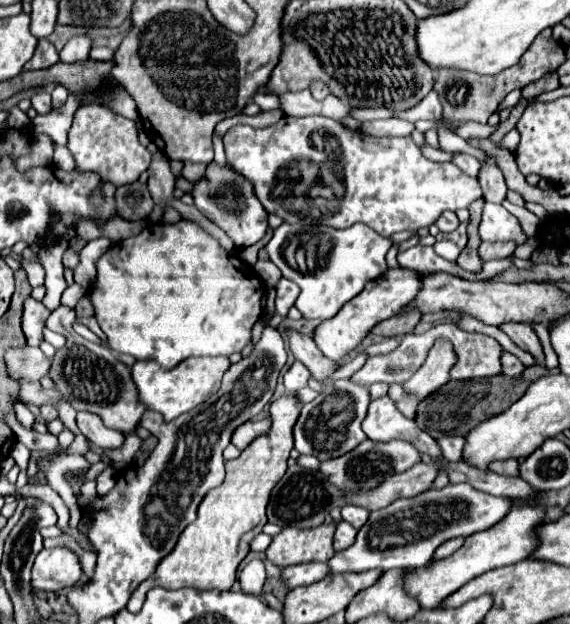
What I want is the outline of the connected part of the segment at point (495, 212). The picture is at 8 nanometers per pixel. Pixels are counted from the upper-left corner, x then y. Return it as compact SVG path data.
M486 203L482 211L482 221L478 227L478 235L482 241L514 241L516 245L522 245L528 241L528 235L524 233L520 221L510 215L502 205Z

